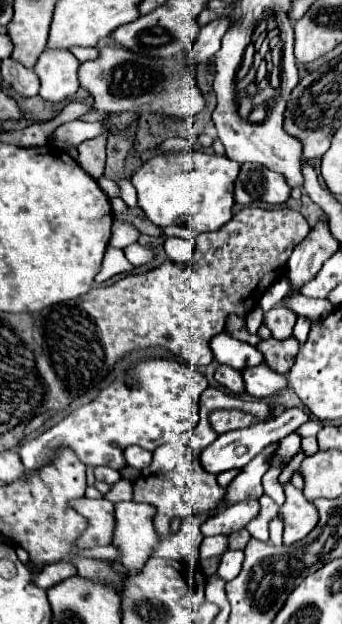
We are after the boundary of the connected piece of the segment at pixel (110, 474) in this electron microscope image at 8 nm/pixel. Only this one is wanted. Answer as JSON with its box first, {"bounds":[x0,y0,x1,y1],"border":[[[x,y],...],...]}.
{"bounds":[95,466,121,484],"border":[[[97,466],[95,468],[95,478],[97,480],[103,480],[103,482],[109,482],[109,484],[115,484],[121,480],[121,474],[113,468],[105,468],[105,466]]]}

